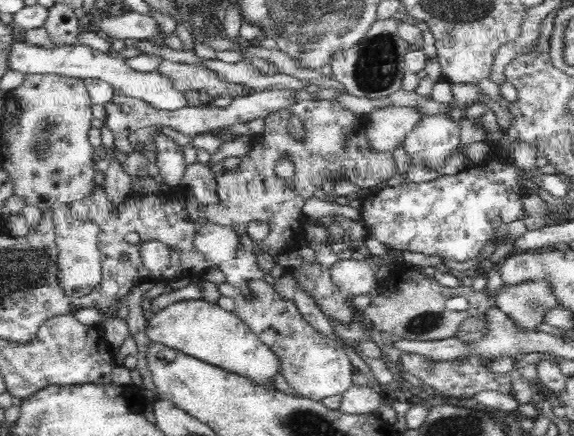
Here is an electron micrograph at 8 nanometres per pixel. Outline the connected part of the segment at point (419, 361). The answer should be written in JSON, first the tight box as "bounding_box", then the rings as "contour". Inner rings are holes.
{"bounding_box":[401,352,512,398],"contour":[[[402,352],[401,363],[403,370],[413,374],[428,388],[434,388],[438,394],[448,398],[472,398],[478,392],[500,392],[510,396],[512,394],[512,378],[510,372],[496,373],[490,364],[496,362],[500,355],[493,357],[482,356],[478,352],[467,352],[466,356],[454,357],[452,360],[435,361],[417,354],[404,354]]]}

